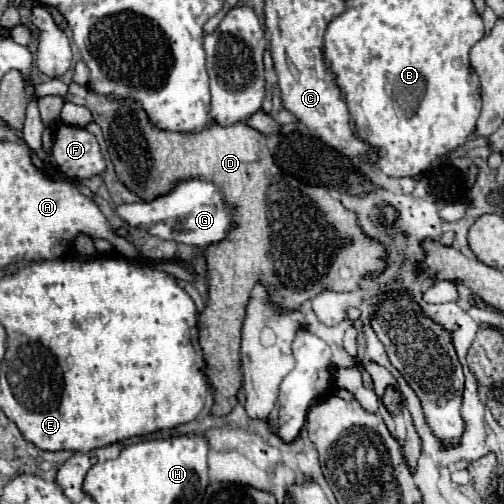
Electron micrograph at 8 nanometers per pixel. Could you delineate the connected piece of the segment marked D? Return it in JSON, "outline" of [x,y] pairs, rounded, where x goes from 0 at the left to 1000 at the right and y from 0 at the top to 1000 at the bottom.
{"outline":[[[139,167],[131,194],[115,190],[87,190],[75,198],[79,230],[87,250],[103,250],[111,242],[111,206],[147,202],[179,214],[187,238],[198,246],[206,262],[206,278],[218,302],[218,313],[226,321],[234,353],[270,381],[282,397],[310,393],[313,385],[329,385],[337,369],[345,369],[345,357],[361,353],[417,353],[421,361],[433,361],[440,369],[440,381],[464,409],[472,409],[472,448],[456,460],[456,472],[448,480],[437,480],[433,488],[417,488],[409,496],[409,524],[413,524],[413,583],[417,595],[405,611],[405,619],[393,627],[393,651],[397,651],[397,687],[409,714],[409,746],[417,762],[429,774],[429,798],[421,810],[421,821],[444,825],[460,813],[468,802],[468,778],[480,766],[480,742],[476,742],[476,651],[484,639],[484,611],[496,587],[496,575],[508,560],[520,560],[536,579],[544,599],[563,615],[591,615],[599,599],[623,591],[643,571],[687,579],[687,575],[710,575],[714,560],[726,544],[738,552],[754,548],[770,528],[770,496],[758,480],[738,476],[722,464],[722,456],[710,448],[710,429],[698,417],[687,417],[675,397],[659,393],[647,373],[639,369],[607,369],[579,349],[563,349],[563,341],[548,329],[536,294],[528,290],[528,270],[504,254],[496,254],[488,242],[468,242],[460,250],[437,250],[433,242],[413,242],[401,262],[337,262],[317,258],[298,242],[290,230],[290,218],[270,198],[250,194],[214,194],[183,183],[171,171]]]}

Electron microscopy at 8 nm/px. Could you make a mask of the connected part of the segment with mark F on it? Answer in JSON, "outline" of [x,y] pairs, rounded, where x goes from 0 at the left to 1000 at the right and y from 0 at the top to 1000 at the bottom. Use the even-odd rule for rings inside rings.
{"outline":[[[111,242],[103,250],[103,317],[123,345],[147,357],[175,357],[210,337],[210,317],[183,262],[143,246]]]}

